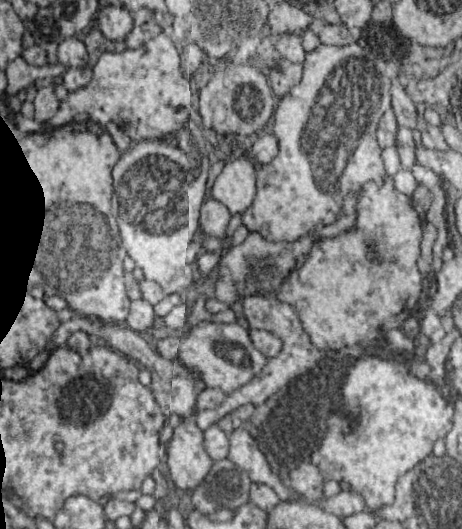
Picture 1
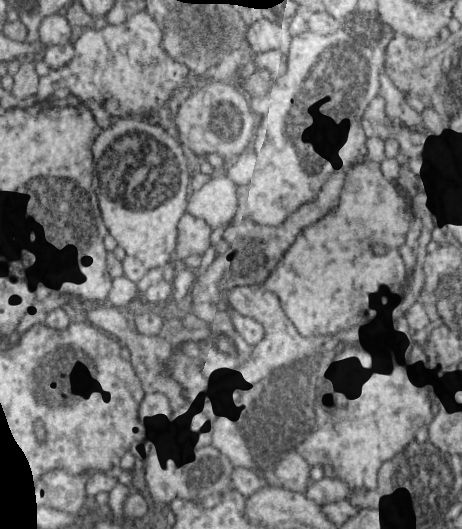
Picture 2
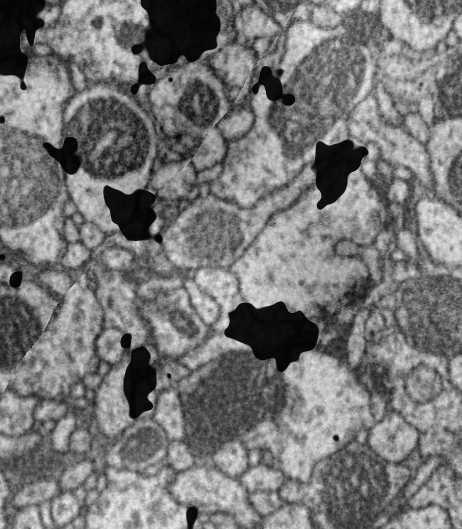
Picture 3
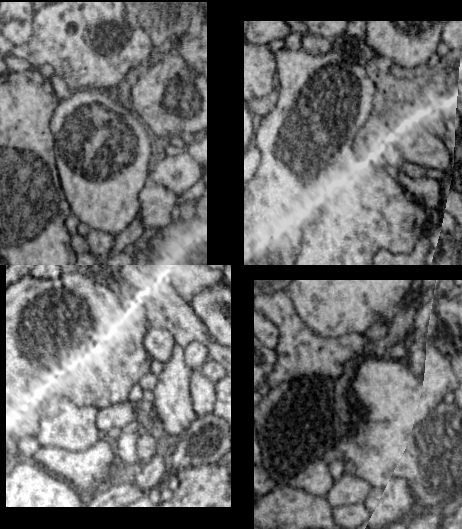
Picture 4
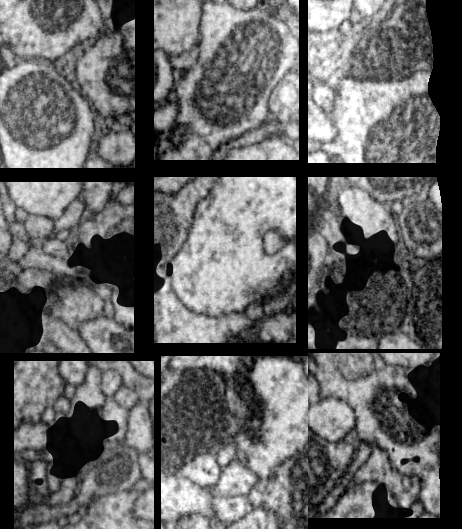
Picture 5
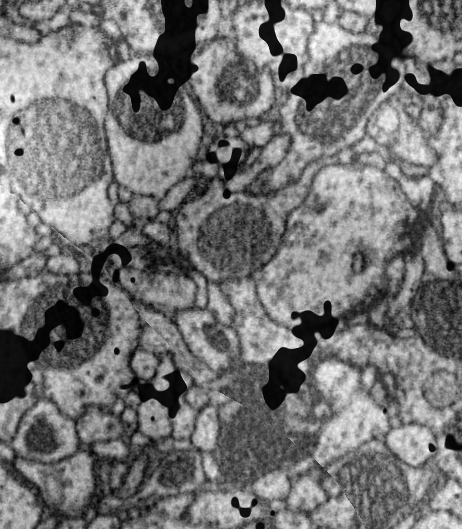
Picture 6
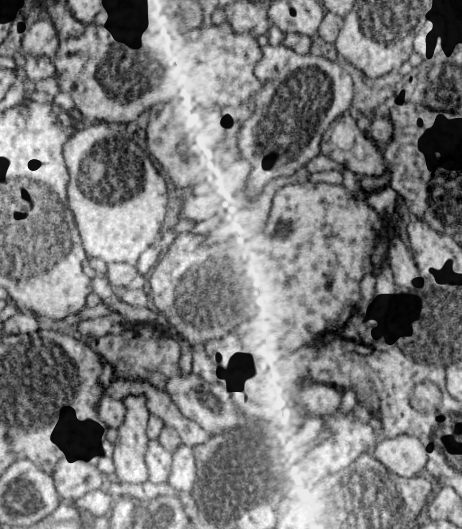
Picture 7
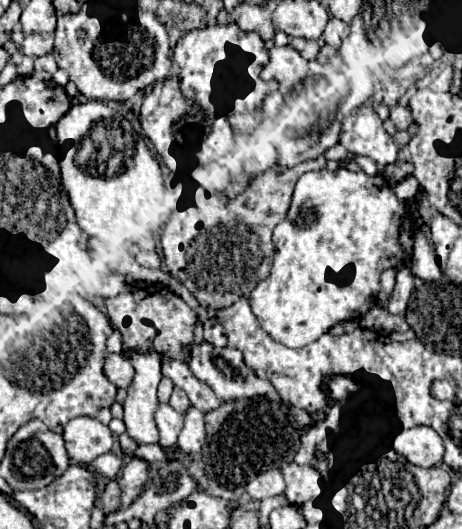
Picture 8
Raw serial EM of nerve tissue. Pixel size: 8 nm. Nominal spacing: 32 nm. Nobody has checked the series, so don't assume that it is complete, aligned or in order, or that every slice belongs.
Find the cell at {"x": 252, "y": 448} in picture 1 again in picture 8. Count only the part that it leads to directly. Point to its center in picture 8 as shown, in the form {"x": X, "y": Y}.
{"x": 191, "y": 440}

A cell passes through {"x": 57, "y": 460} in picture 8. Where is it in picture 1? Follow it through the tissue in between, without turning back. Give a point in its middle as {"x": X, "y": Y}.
{"x": 79, "y": 513}

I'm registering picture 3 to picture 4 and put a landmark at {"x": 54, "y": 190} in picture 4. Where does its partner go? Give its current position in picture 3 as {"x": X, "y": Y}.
{"x": 57, "y": 178}

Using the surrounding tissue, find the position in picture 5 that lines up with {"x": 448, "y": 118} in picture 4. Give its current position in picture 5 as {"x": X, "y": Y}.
{"x": 343, "y": 99}

